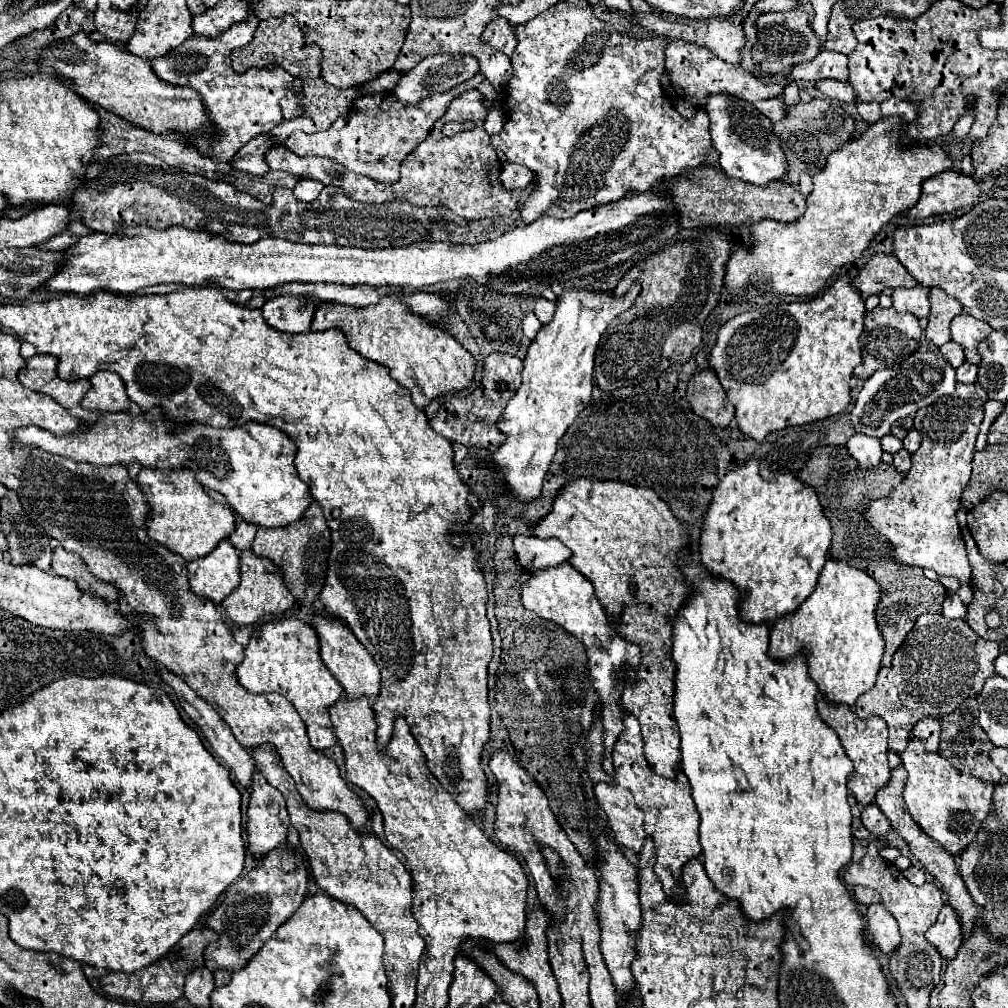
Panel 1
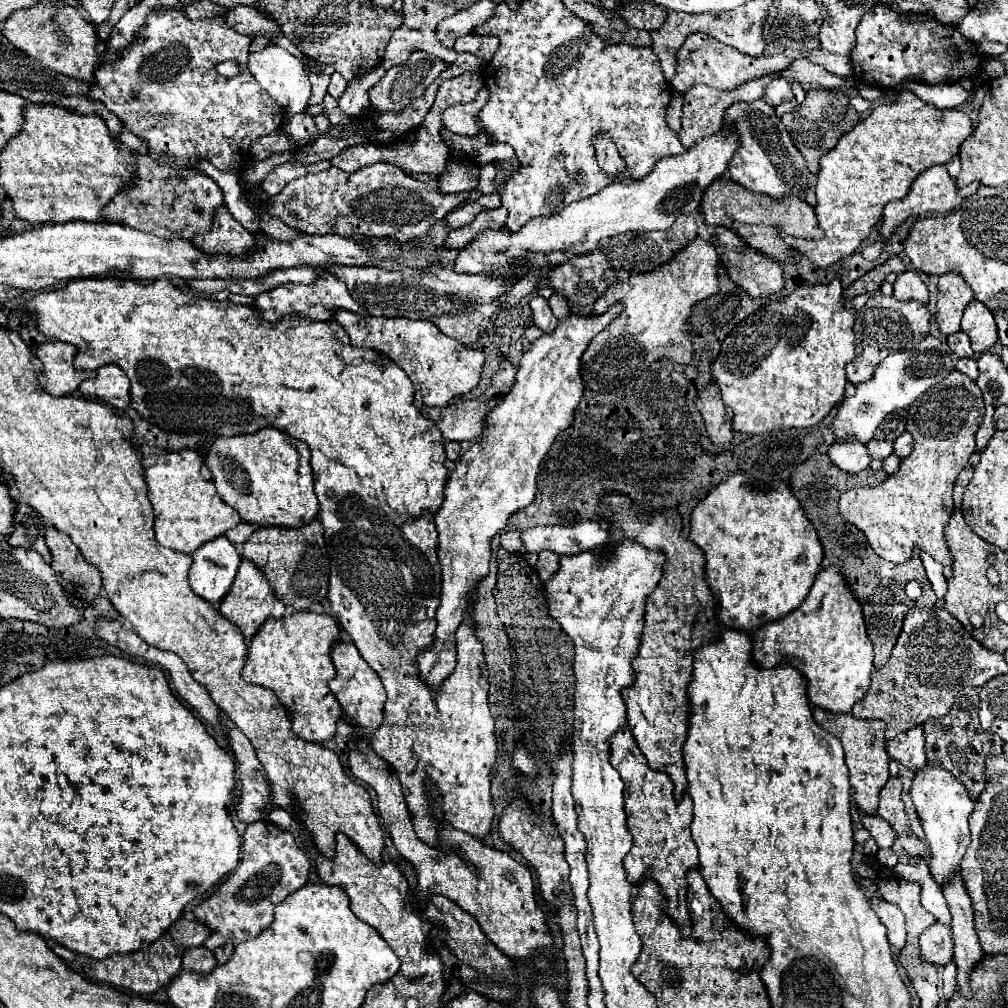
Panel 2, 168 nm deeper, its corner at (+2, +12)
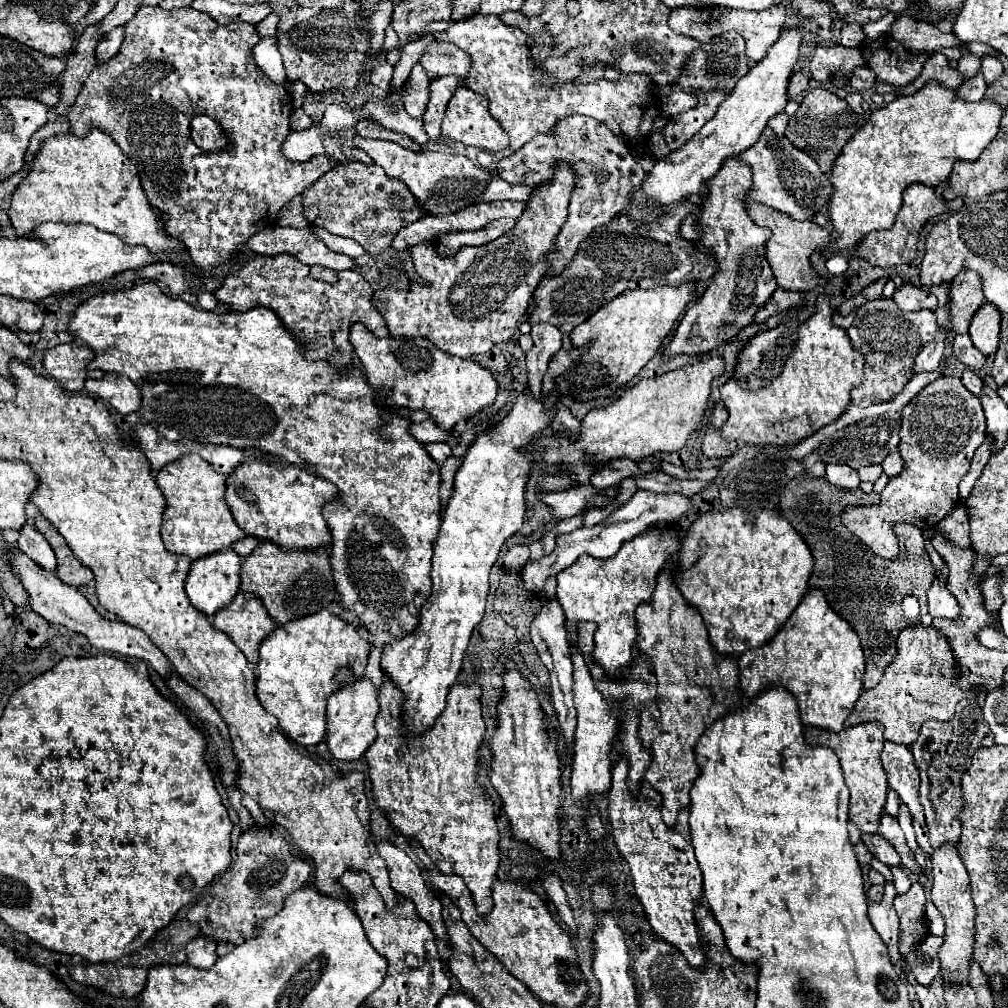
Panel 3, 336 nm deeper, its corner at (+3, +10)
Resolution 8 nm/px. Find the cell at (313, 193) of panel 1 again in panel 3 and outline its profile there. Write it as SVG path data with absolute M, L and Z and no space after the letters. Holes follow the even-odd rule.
M141 6L133 20L125 24L125 40L119 54L107 60L115 68L107 68L105 72L95 68L89 74L91 82L95 80L95 90L81 90L67 114L75 136L83 136L97 126L111 134L119 148L139 166L141 184L151 206L167 212L167 234L185 244L199 272L209 272L237 258L253 234L275 224L279 210L289 200L333 168L331 154L315 156L305 164L289 162L281 156L281 144L291 130L289 114L293 100L287 90L275 86L247 56L257 42L255 26L247 22L219 26L192 7L163 10L159 6ZM199 114L219 122L229 138L223 150L207 152L191 140L191 120Z

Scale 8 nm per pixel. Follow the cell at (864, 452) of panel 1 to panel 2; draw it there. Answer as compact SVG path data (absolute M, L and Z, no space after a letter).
M856 440L854 442L832 444L828 448L828 456L830 456L834 466L838 466L840 470L844 470L848 474L862 472L870 466L870 456L866 452L866 446L856 442Z

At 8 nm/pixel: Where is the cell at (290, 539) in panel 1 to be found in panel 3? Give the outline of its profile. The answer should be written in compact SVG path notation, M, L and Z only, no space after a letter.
M261 540L261 544L241 564L239 576L241 588L255 592L263 600L263 606L269 610L273 620L279 624L323 610L335 600L335 584L325 548L285 550L271 540Z

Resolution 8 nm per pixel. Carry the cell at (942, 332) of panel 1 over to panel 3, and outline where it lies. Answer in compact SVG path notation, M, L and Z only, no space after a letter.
M973 270L959 272L949 284L949 320L951 332L965 334L969 320L979 306L985 304L981 292L981 276Z

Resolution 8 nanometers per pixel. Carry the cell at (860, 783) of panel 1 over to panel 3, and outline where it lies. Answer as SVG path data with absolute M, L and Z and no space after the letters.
M867 722L859 726L845 728L843 732L835 734L831 730L819 730L815 726L805 726L805 738L809 744L821 744L829 746L835 750L835 754L841 760L841 768L845 774L845 784L849 786L851 792L851 806L849 806L849 818L857 824L861 832L875 834L883 808L885 808L885 798L887 798L887 776L883 774L883 764L881 764L881 750L883 750L883 724L881 722Z

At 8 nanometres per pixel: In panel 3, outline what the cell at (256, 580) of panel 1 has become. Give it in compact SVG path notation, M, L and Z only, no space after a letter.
M239 590L239 594L213 616L213 626L223 630L249 662L257 664L259 644L275 628L275 620L263 608L259 596Z

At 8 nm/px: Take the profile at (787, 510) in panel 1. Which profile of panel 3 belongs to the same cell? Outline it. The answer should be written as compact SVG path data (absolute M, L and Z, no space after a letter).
M737 506L733 508L725 508L725 510L711 510L711 512L705 512L699 516L699 520L695 520L683 540L683 548L679 550L679 574L675 576L677 584L679 584L679 590L681 594L685 596L685 600L689 604L693 604L695 608L699 608L703 620L705 620L705 626L709 630L709 640L711 644L715 646L715 650L719 654L743 654L745 650L749 648L757 648L761 644L765 644L767 640L771 640L779 628L785 624L785 620L791 616L791 612L797 608L797 604L803 600L803 596L809 592L807 590L807 578L811 576L811 550L807 550L807 542L803 542L803 536L787 522L781 518L779 510L769 510L769 508L763 508L763 510L753 510L753 512L745 512Z

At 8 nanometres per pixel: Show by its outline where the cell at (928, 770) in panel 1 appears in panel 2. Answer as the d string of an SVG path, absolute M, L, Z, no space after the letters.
M926 766L924 772L914 776L910 794L930 846L930 874L938 882L938 886L946 886L960 870L960 862L970 844L968 816L974 808L974 800L970 800L970 796L964 792L964 786L950 772L932 766Z

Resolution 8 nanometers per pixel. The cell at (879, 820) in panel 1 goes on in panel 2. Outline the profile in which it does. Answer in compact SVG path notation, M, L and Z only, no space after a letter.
M862 816L862 826L872 834L878 848L892 848L896 834L892 832L890 824L886 820L880 820L880 816Z

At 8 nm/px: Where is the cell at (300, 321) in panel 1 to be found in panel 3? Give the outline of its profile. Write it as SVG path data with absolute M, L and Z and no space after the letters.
M249 248L243 250L237 262L237 272L227 274L223 286L215 292L219 302L231 306L231 310L253 310L257 306L273 310L283 324L293 330L299 342L307 344L309 360L331 360L337 366L347 366L353 360L353 348L349 344L349 326L353 322L365 324L375 336L389 336L383 316L371 306L371 286L355 270L343 270L335 284L319 282L311 278L309 266L301 264L291 254L257 256Z

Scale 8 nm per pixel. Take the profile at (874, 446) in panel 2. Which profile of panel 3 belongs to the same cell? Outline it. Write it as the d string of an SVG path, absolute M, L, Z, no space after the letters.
M871 464L871 466L865 466L863 470L859 470L859 476L861 476L861 480L865 480L865 482L875 482L881 474L883 474L881 464Z

